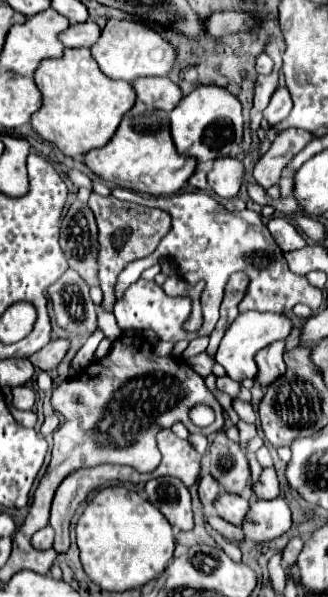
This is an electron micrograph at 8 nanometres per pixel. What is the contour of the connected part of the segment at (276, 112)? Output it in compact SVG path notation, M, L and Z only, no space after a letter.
M278 87L270 99L270 105L264 109L264 119L268 121L270 127L282 123L286 115L292 111L292 97L286 87Z

